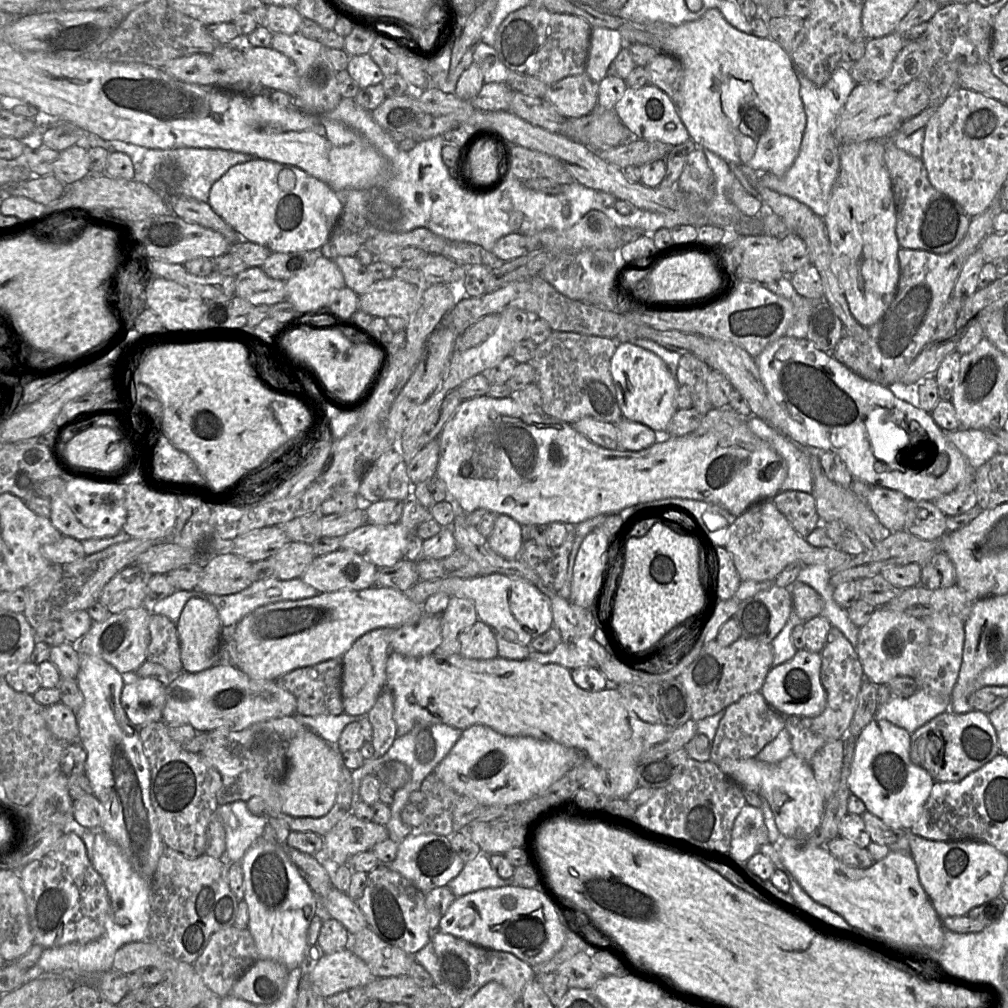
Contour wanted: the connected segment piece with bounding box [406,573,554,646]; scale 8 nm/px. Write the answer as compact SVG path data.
M500 573L478 575L472 578L444 577L428 581L418 581L406 594L418 605L423 605L427 598L438 592L445 592L451 597L470 599L478 614L479 620L488 624L496 634L503 634L512 641L530 646L531 642L554 626L551 599L535 585L519 577L510 577Z

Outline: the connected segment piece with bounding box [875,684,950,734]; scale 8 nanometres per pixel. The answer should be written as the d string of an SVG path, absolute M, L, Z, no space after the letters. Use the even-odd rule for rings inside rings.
M877 685L878 709L875 718L887 720L910 734L950 709L950 700L930 695L922 689L909 698L891 697L879 705L880 685Z

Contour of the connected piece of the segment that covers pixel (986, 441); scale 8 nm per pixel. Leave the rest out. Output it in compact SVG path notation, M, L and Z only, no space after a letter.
M960 428L956 431L943 432L973 469L980 467L998 453L997 443L983 430Z

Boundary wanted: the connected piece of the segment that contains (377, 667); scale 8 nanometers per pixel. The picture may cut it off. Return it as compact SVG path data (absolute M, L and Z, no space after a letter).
M378 628L358 638L343 655L342 701L344 712L358 716L367 714L386 688L386 662L391 652L390 642L395 629Z

